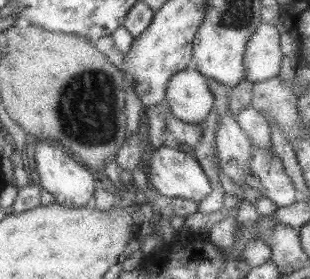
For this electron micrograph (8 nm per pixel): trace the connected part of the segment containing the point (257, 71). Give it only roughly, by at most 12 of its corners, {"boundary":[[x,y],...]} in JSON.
{"boundary":[[261,23],[244,49],[244,79],[252,84],[280,72],[278,31]]}

